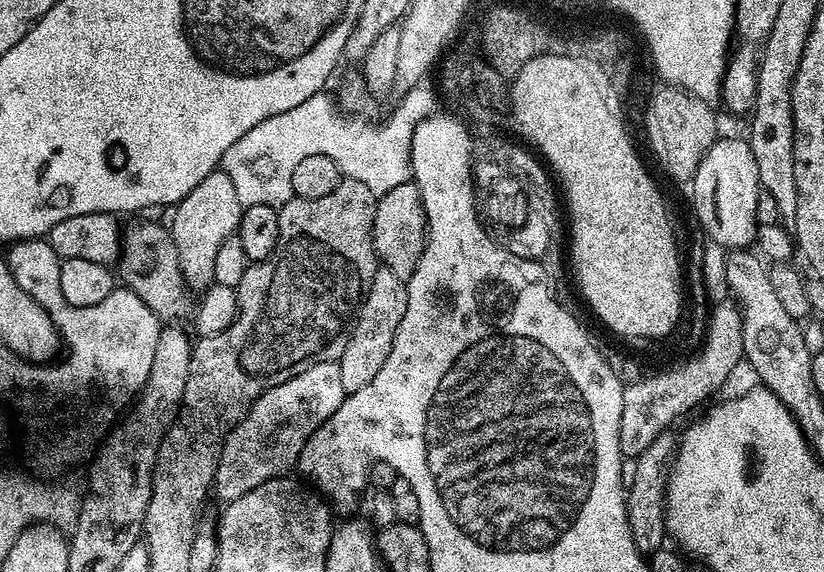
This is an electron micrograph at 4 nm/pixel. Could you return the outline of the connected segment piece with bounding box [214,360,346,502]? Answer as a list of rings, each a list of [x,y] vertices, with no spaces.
[[[327,360],[321,364],[309,364],[301,372],[295,373],[269,388],[256,400],[256,405],[249,410],[247,416],[228,433],[228,439],[224,441],[224,449],[218,462],[216,479],[214,481],[214,496],[229,502],[241,498],[247,491],[254,490],[268,479],[283,477],[288,467],[295,465],[300,458],[300,452],[306,446],[316,429],[321,428],[326,421],[338,410],[338,406],[344,400],[345,393],[342,390],[342,370],[339,363]]]

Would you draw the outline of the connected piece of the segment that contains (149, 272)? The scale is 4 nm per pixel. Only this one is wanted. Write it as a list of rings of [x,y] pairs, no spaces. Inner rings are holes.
[[[144,220],[141,224],[132,224],[123,229],[120,241],[118,276],[123,287],[138,294],[150,310],[161,318],[176,316],[188,304],[190,289],[184,283],[184,271],[180,269],[180,259],[172,241],[172,233],[167,227]]]

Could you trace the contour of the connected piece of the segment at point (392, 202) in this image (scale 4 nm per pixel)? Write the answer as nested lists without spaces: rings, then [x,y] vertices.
[[[416,183],[394,186],[394,190],[386,190],[386,194],[377,199],[372,237],[379,263],[394,270],[405,282],[412,277],[422,258],[427,234],[428,219],[424,217],[424,202]]]

